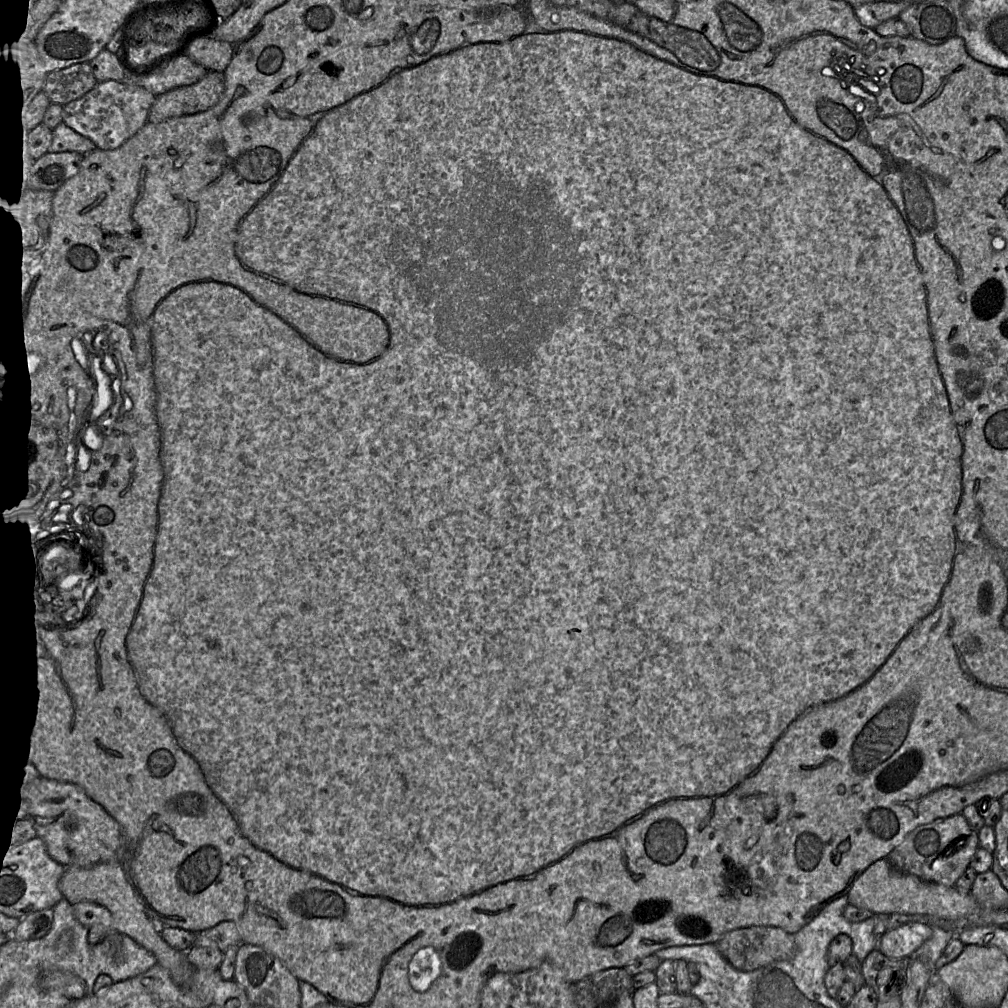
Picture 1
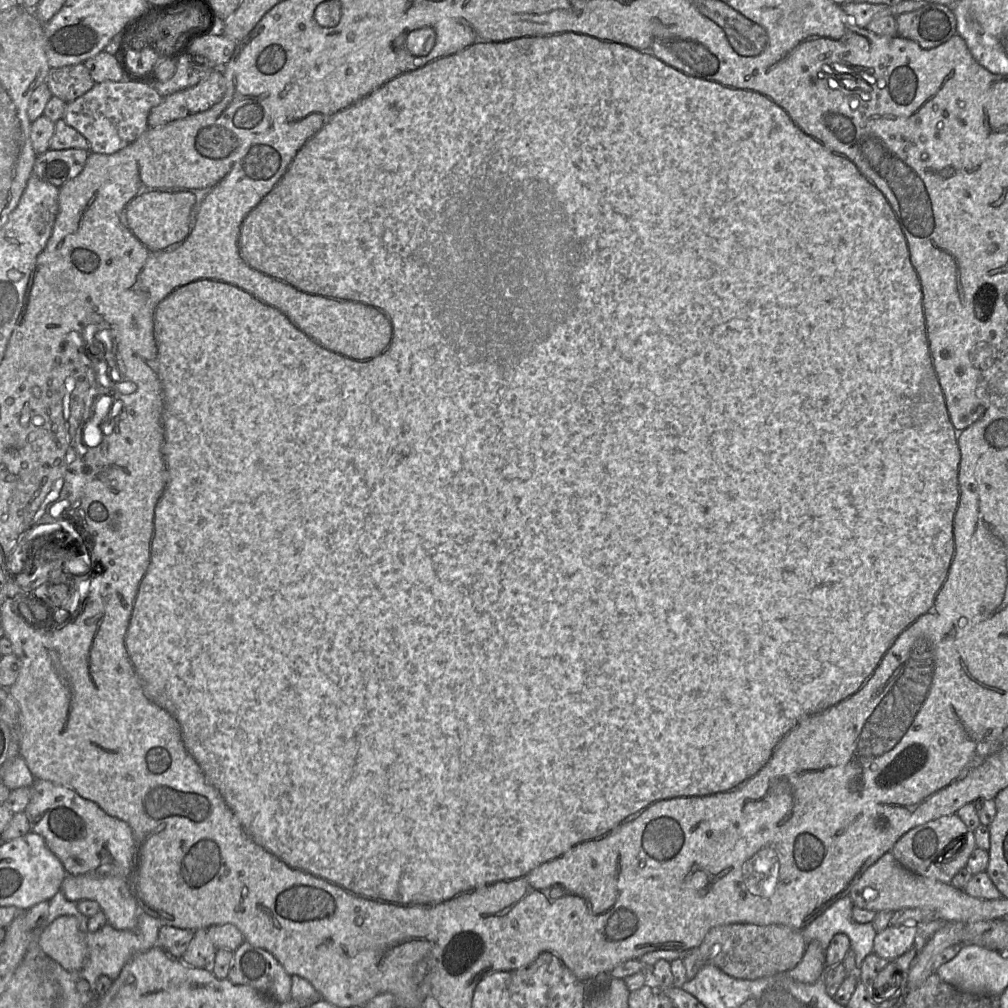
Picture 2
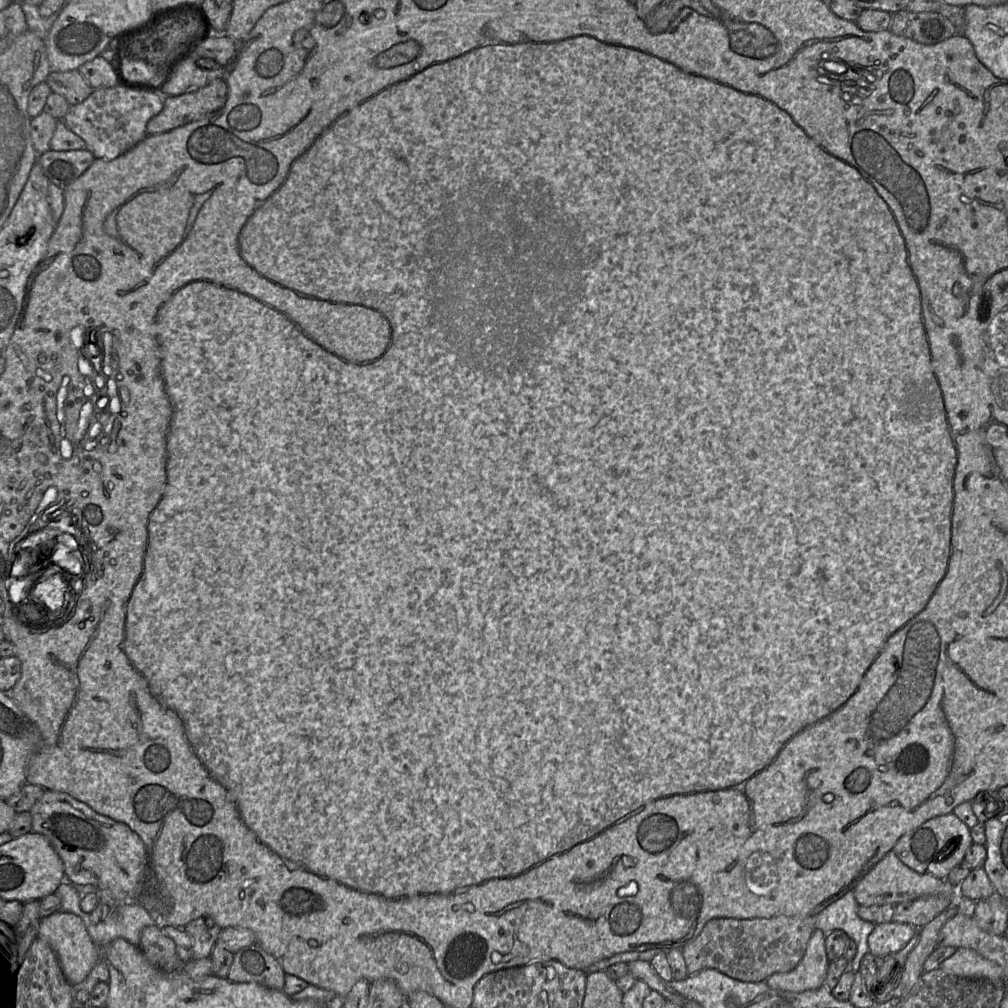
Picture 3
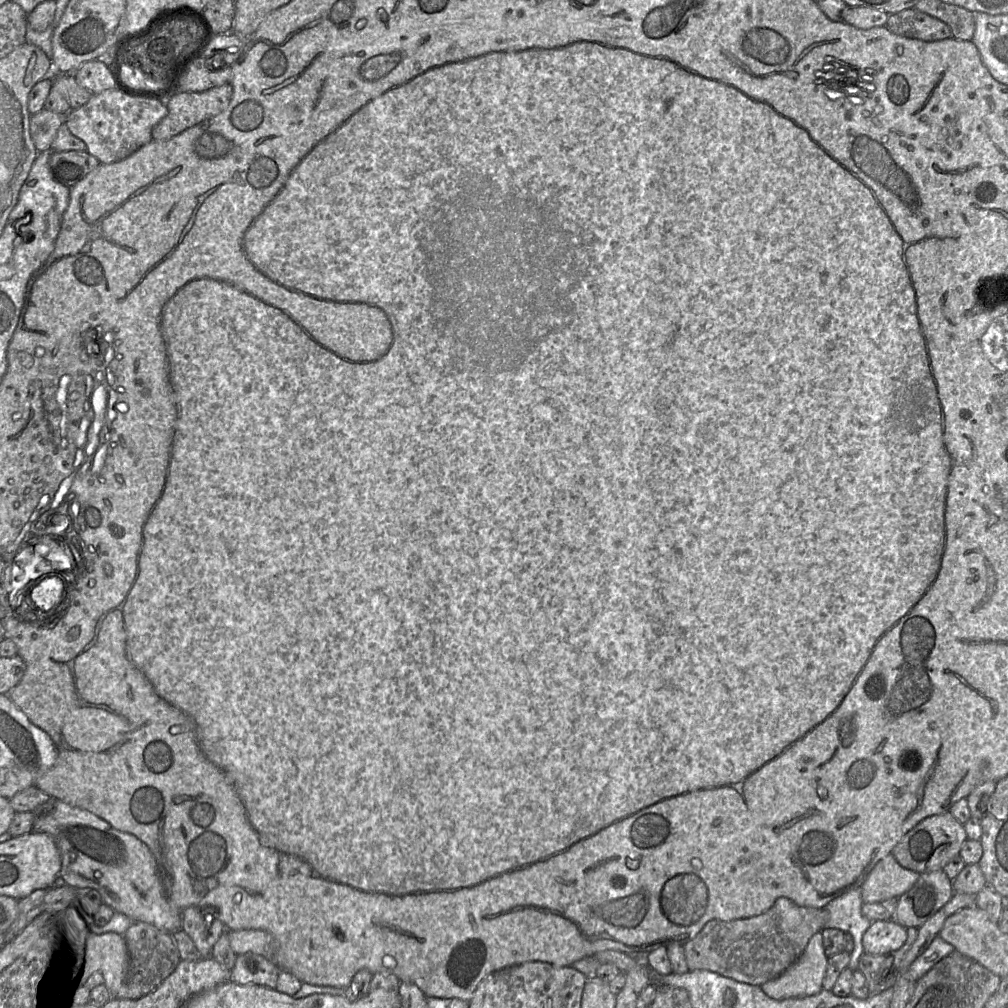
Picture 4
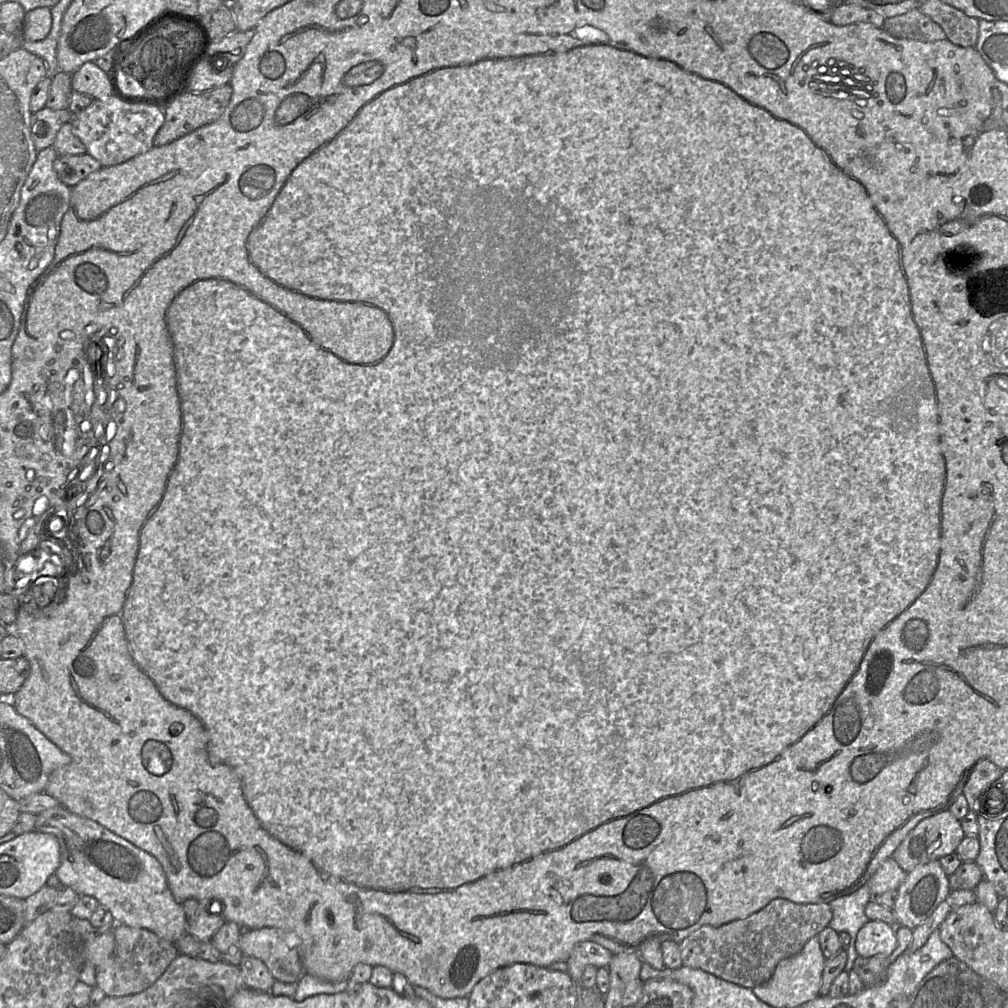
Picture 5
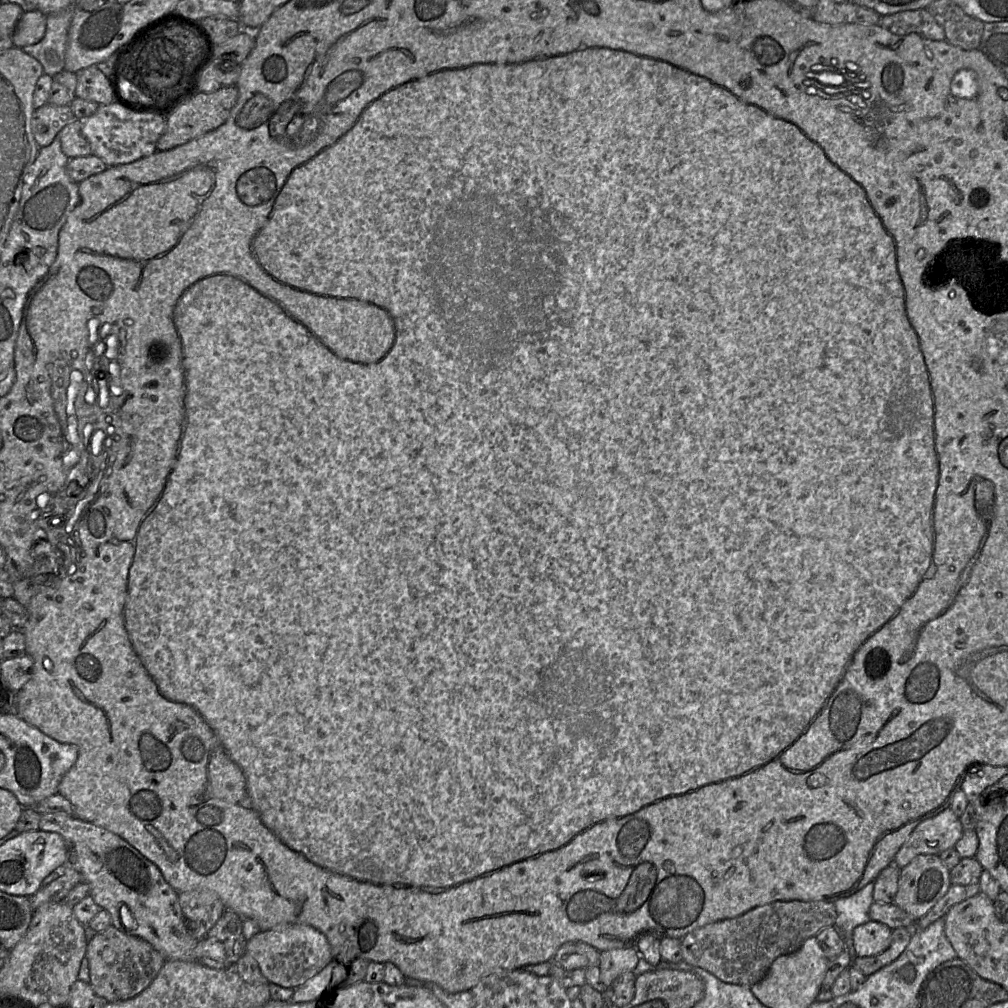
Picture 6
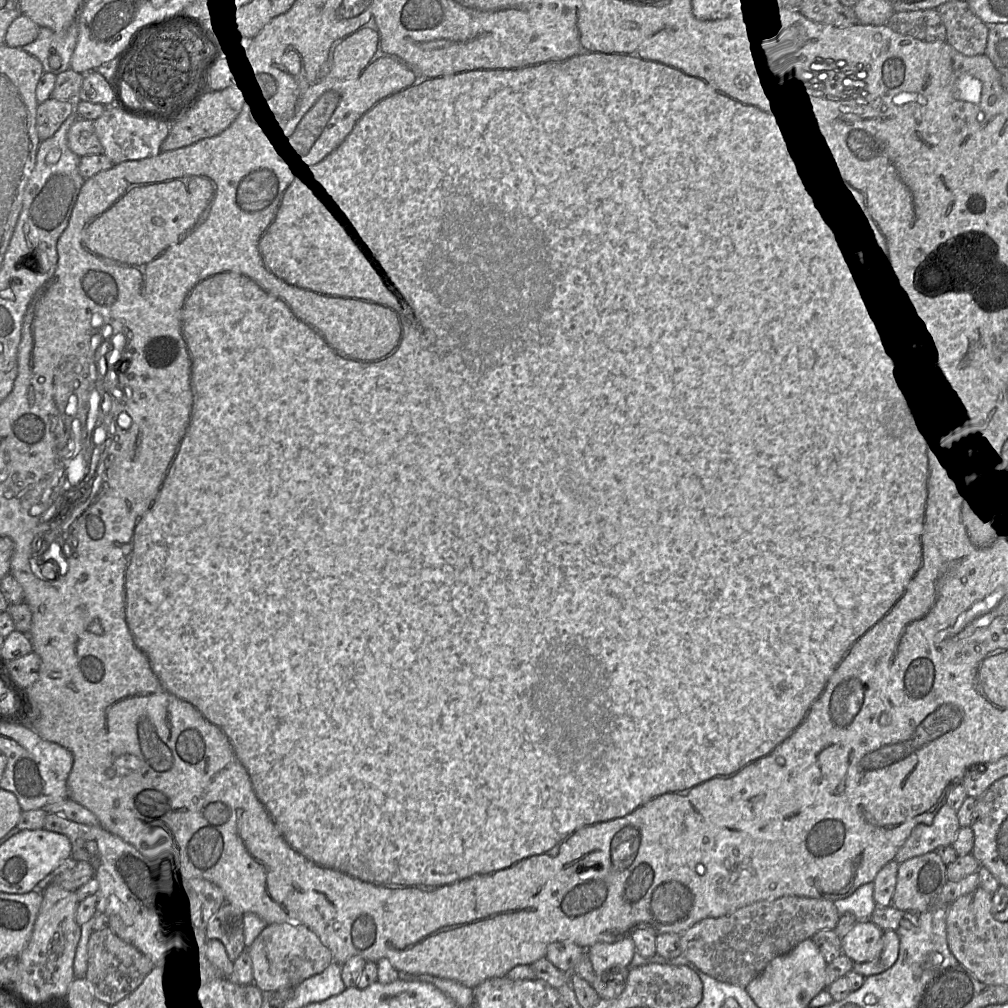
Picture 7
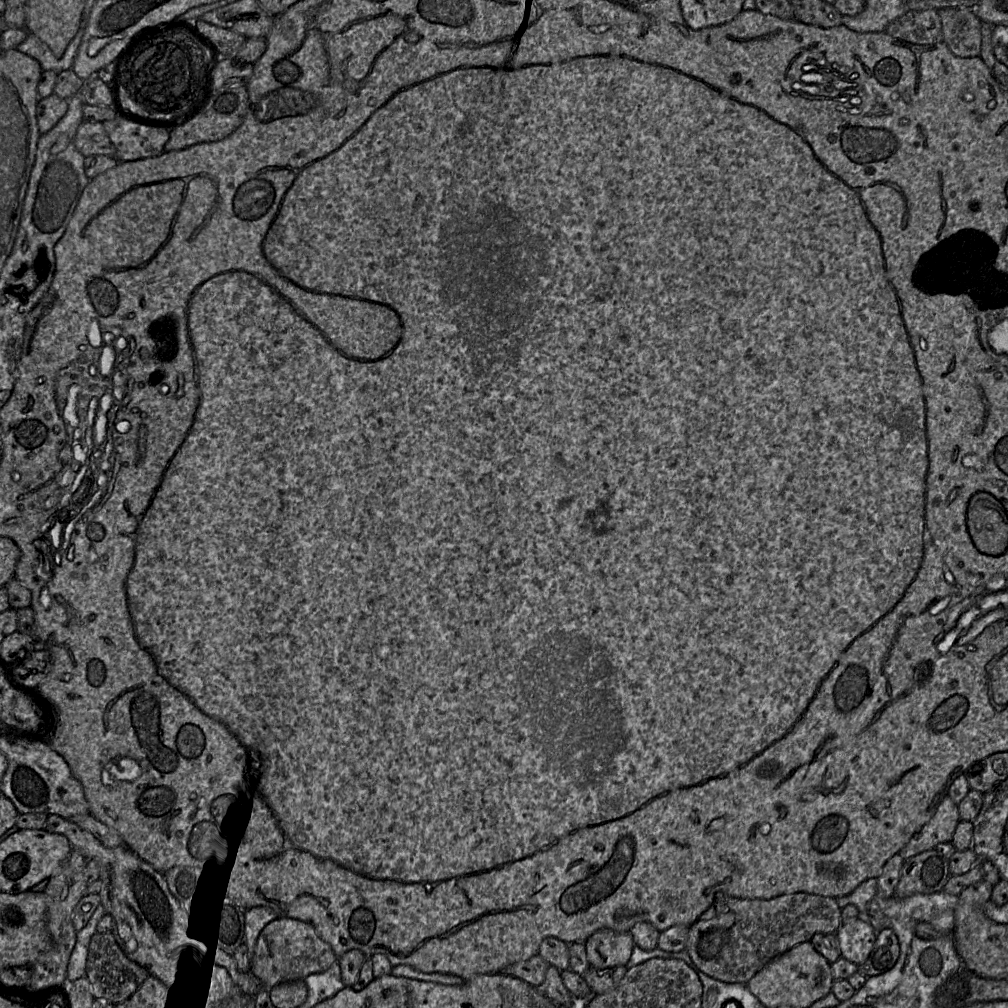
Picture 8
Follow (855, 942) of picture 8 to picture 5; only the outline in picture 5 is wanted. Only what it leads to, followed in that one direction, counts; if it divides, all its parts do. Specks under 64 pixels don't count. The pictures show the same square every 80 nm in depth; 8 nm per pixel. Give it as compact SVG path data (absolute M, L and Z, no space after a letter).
M868 921L858 931L856 951L861 957L889 956L897 946L896 925Z

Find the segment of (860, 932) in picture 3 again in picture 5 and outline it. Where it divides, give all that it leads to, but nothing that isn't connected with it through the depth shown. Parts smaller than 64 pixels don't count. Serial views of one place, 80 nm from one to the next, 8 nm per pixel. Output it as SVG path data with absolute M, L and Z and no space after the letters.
M863 885L851 894L839 897L829 903L832 919L829 927L837 933L846 932L850 935L850 942L846 947L847 961L844 970L851 971L858 957L856 938L858 931L870 919L865 914L866 905L872 900L868 885Z

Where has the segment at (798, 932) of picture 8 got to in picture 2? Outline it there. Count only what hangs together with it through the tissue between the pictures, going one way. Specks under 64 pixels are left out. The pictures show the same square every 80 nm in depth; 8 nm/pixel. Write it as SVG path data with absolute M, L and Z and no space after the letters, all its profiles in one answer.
M727 924L711 928L698 947L685 951L683 962L688 980L706 964L714 965L734 978L755 980L794 968L803 957L806 945L802 929L778 924Z

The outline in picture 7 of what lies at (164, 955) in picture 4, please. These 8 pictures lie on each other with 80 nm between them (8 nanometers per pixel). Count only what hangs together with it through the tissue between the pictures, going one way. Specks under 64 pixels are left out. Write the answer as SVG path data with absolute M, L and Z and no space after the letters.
M111 929L96 931L88 943L86 979L90 982L95 999L113 1006L132 994L154 970L154 963L137 948L120 939Z

